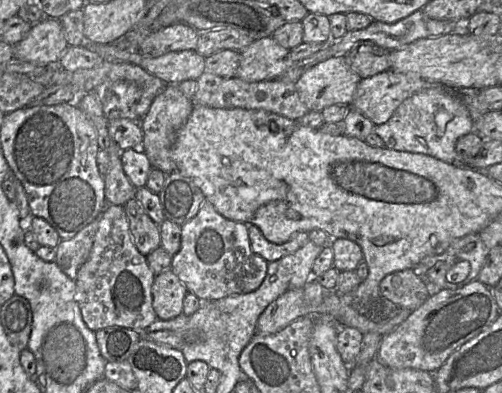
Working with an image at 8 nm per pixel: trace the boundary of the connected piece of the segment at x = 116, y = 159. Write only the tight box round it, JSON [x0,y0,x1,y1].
[104,139,137,206]

